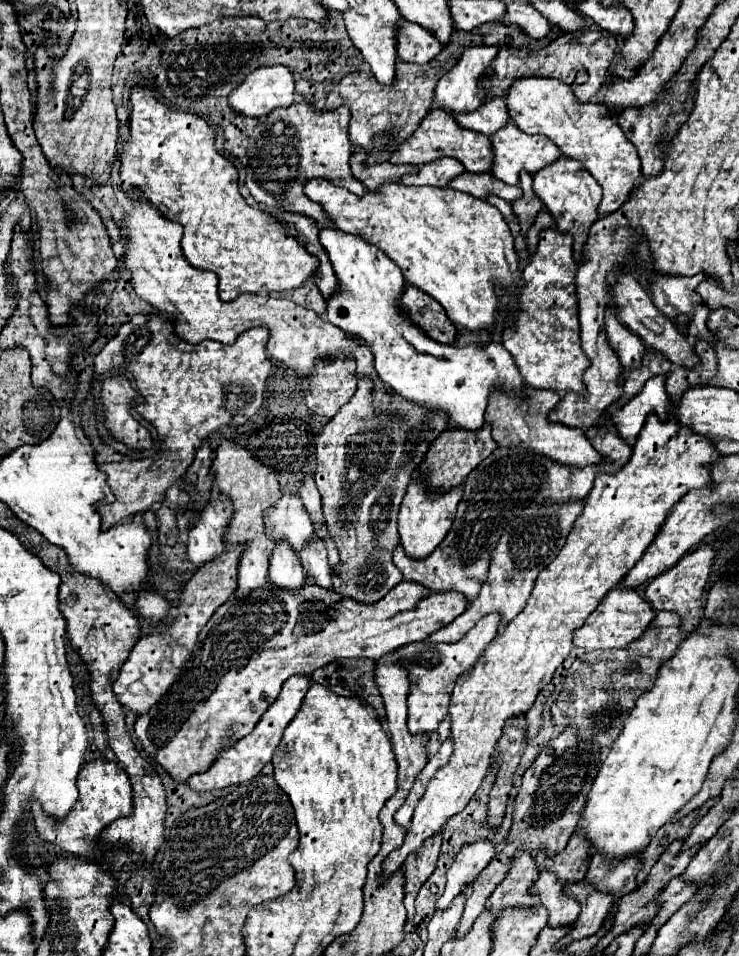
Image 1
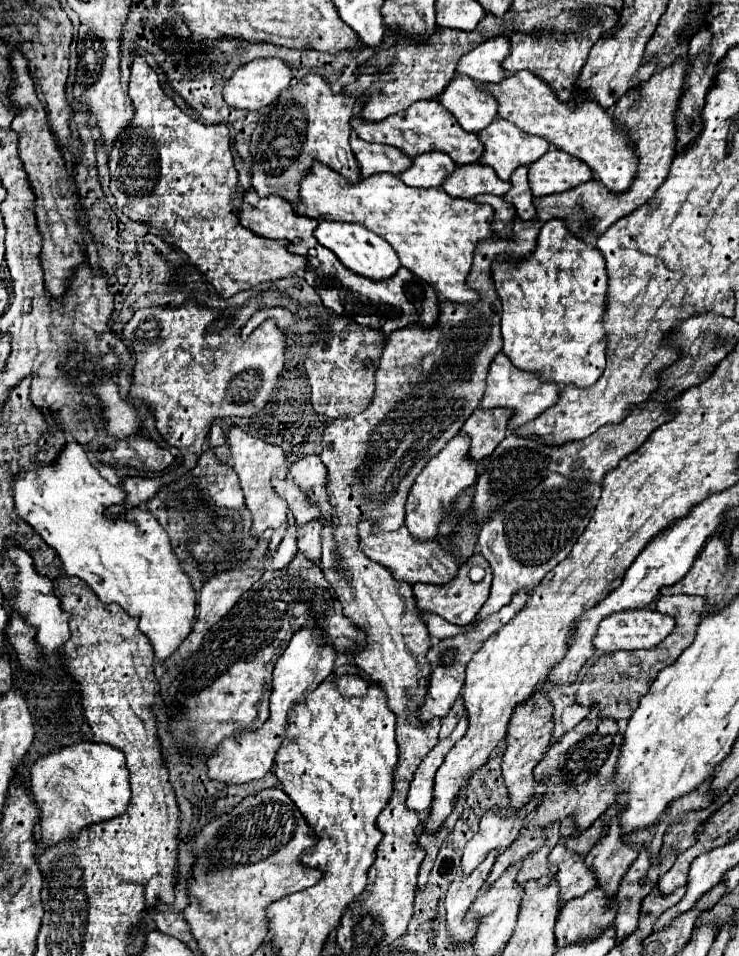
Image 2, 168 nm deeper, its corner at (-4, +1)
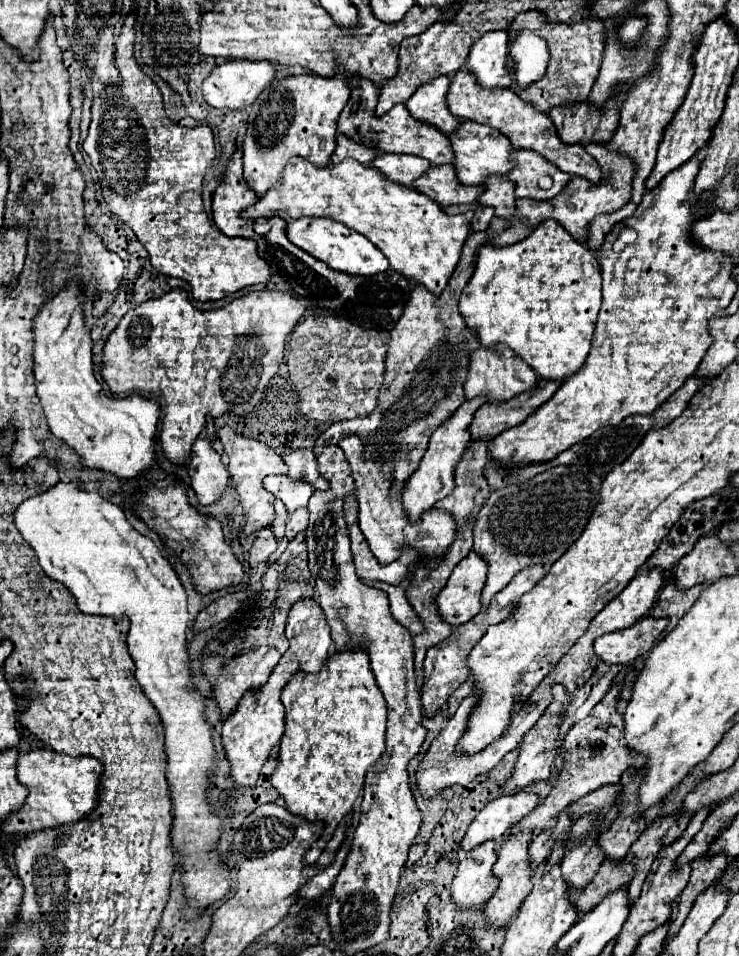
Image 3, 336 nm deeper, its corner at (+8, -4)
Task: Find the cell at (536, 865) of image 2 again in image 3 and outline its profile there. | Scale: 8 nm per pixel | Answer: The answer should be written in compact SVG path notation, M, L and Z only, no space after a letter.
M542 830L540 834L534 836L534 840L530 842L530 858L532 858L532 868L536 868L538 864L544 862L544 858L550 854L550 844L554 842L552 830Z

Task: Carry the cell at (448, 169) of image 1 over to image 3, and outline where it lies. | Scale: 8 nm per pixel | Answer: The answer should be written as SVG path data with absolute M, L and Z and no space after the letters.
M380 154L370 162L370 166L380 170L392 182L410 186L430 168L430 162L424 162L424 158L412 158L408 154Z

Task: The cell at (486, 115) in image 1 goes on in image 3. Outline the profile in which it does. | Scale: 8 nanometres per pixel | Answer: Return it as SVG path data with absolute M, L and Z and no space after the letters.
M438 76L424 82L424 86L420 86L406 102L410 116L430 126L436 126L444 134L450 134L460 124L460 120L452 116L446 106L448 86L450 86L448 76Z

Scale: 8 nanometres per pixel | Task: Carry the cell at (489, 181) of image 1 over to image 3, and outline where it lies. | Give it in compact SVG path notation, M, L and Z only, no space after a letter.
M452 164L432 166L426 174L414 180L410 188L420 194L426 194L442 208L450 204L472 204L484 190L484 186L464 186L456 182Z

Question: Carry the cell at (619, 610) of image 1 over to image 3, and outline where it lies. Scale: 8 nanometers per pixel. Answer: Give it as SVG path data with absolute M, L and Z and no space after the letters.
M646 616L634 626L604 634L594 642L594 650L606 664L628 664L638 656L650 652L650 648L660 640L668 626L668 618Z

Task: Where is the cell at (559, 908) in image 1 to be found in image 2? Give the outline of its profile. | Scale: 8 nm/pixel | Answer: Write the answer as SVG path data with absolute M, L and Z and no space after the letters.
M562 841L552 849L548 861L558 867L556 881L560 887L560 905L568 903L570 899L582 897L596 887L596 877L584 865L584 857L580 857L578 853L568 853Z

